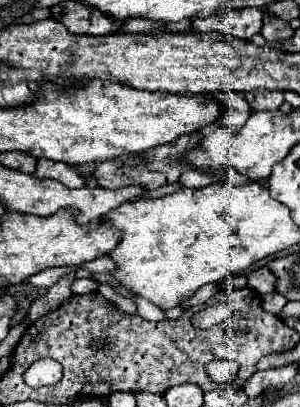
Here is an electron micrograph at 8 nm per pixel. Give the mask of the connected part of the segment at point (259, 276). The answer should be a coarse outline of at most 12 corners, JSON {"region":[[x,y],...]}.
{"region":[[266,267],[248,273],[248,287],[260,295],[274,291]]}

